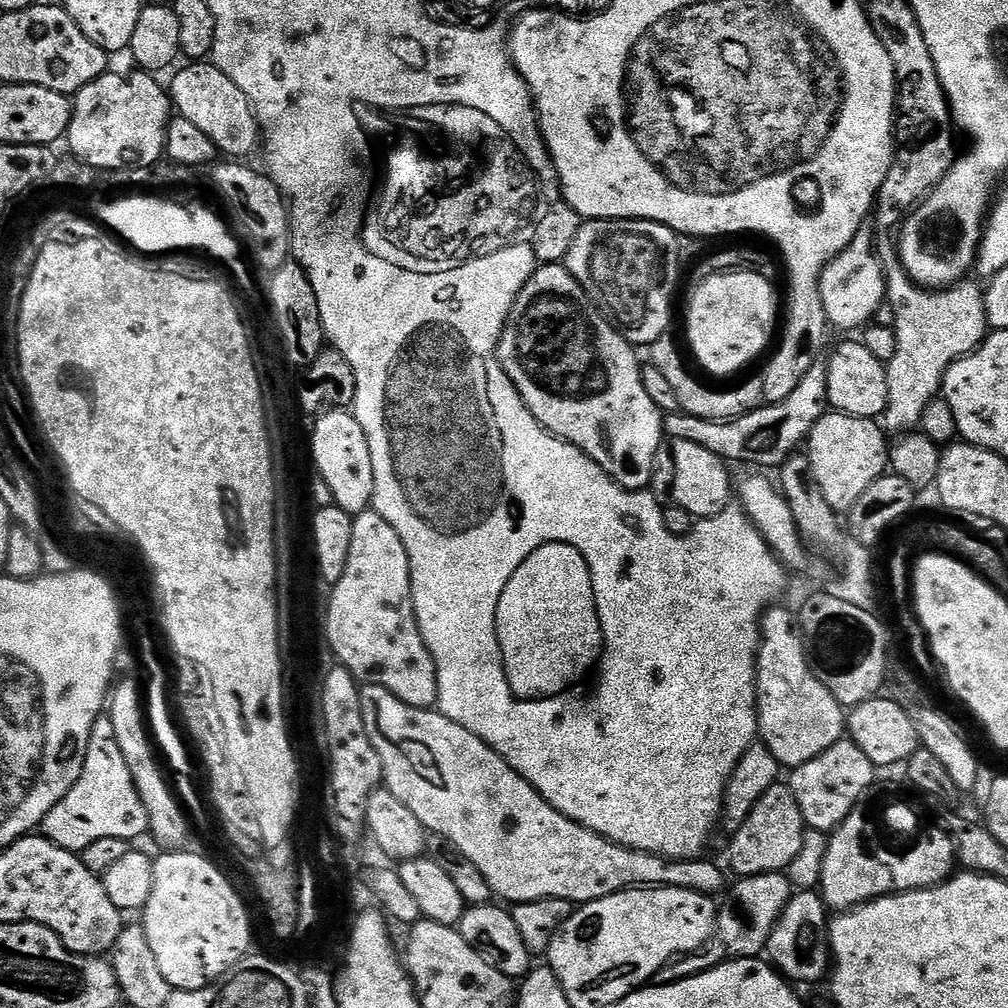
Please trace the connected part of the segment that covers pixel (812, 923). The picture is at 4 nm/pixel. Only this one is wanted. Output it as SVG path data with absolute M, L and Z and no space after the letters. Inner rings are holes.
M793 891L790 902L782 910L768 939L766 956L772 967L785 980L797 985L816 984L823 976L825 979L829 975L832 963L832 949L828 947L829 923L830 909L819 891Z

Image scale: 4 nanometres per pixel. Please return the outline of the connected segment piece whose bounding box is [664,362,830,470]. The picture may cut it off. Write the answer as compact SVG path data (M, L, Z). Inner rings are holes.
M818 362L798 382L798 390L790 394L781 404L768 404L748 412L736 420L707 420L697 416L689 416L683 411L669 412L664 418L664 434L668 440L694 442L694 446L702 446L710 450L710 454L719 456L725 462L737 460L740 464L753 464L753 469L779 469L797 451L796 448L807 441L812 427L829 411L828 402L828 370Z

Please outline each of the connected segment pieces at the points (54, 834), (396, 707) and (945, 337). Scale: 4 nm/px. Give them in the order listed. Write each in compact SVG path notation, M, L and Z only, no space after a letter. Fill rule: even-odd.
M106 714L98 717L90 730L78 782L74 782L71 790L50 810L44 819L42 832L53 844L77 854L90 846L90 842L98 842L98 838L122 838L135 842L140 835L148 832L148 815L132 784L126 760L118 750L114 724Z
M366 684L361 687L360 705L362 706L362 722L366 722L366 734L374 746L374 750L378 750L378 758L382 758L383 783L387 789L394 794L395 798L398 798L398 801L402 802L402 805L406 806L414 814L415 818L418 818L418 822L432 836L434 834L441 836L444 840L449 840L453 844L449 845L459 855L463 856L465 860L469 860L474 866L478 866L478 870L482 870L482 878L486 878L493 897L499 898L501 901L509 900L509 902L504 902L512 906L522 902L534 902L542 898L562 898L571 902L573 906L579 906L594 902L598 898L606 898L615 892L625 892L628 888L685 888L711 898L717 895L715 892L723 890L725 869L723 867L720 869L714 861L708 860L709 858L668 860L665 856L655 856L649 852L630 850L629 848L618 846L614 842L594 834L586 826L566 818L561 812L554 810L554 806L550 806L550 802L546 802L542 798L542 794L538 794L538 790L534 790L534 786L530 786L530 782L523 780L489 744L482 742L482 738L470 734L470 730L458 726L458 722L446 718L440 711L427 708L411 708L406 702L402 702L397 696L390 694L390 690L386 690L382 686L374 686L373 684Z
M893 237L878 240L876 257L884 267L886 303L894 310L898 338L898 350L894 350L894 358L886 365L888 409L882 424L889 433L908 434L919 429L926 406L941 395L949 366L976 351L989 335L986 306L981 285L976 285L972 278L965 278L947 290L929 290L913 282L902 266Z

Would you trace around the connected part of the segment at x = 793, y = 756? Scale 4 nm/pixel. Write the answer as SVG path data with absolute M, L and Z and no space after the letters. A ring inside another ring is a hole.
M773 606L760 621L760 653L756 655L756 726L759 739L785 769L818 758L846 732L846 709L826 690L808 665L804 634L788 608Z

